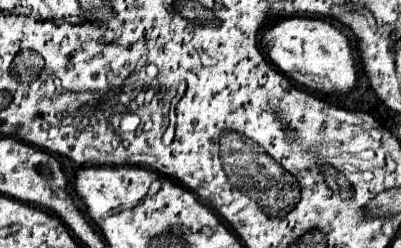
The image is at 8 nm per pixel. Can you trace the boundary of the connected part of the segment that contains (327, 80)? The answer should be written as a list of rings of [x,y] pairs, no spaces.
[[[292,16],[262,30],[260,38],[262,50],[268,54],[274,66],[276,64],[286,76],[290,76],[298,84],[324,94],[348,92],[354,88],[358,70],[354,64],[352,46],[348,38],[332,24],[320,18]]]

